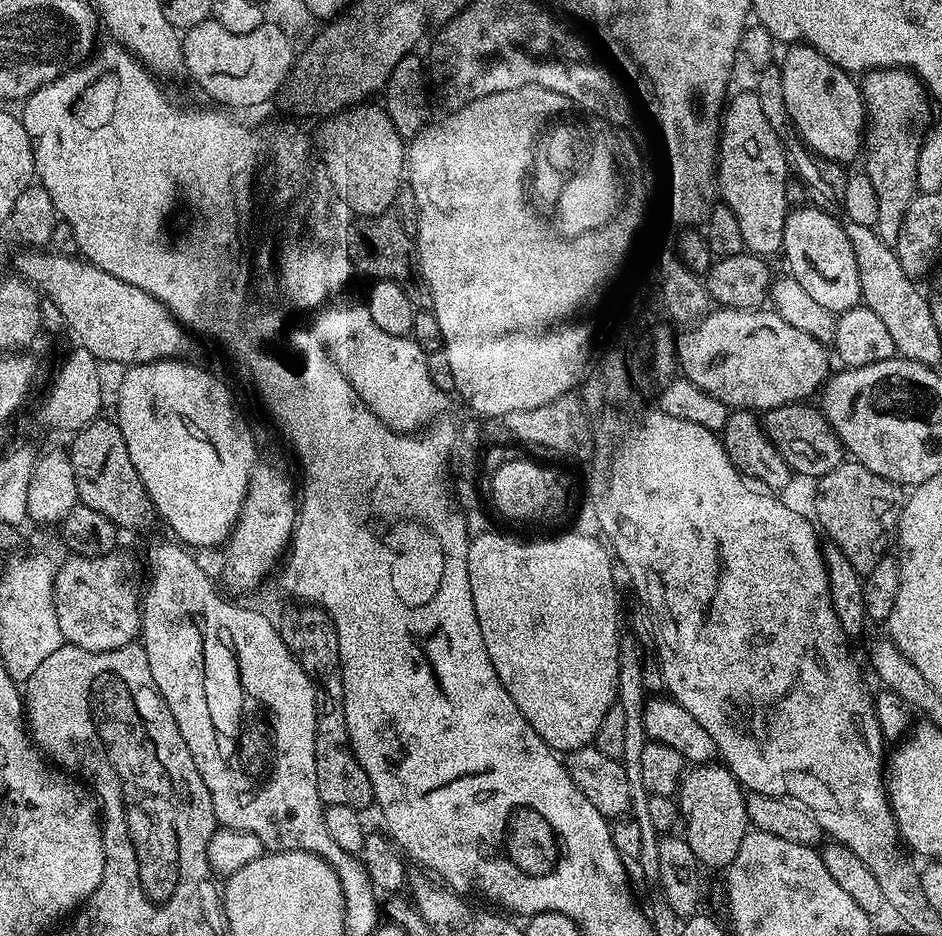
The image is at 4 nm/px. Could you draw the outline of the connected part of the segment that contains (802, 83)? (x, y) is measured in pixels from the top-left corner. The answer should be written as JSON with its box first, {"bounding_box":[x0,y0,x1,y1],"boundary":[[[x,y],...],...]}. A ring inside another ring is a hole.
{"bounding_box":[778,44,866,165],"boundary":[[[794,44],[787,49],[784,61],[778,64],[782,74],[782,98],[788,111],[791,127],[798,133],[801,141],[821,161],[835,162],[837,165],[847,165],[847,160],[852,160],[861,155],[866,131],[866,113],[864,110],[864,94],[859,83],[856,84],[849,73],[840,69],[837,64],[830,62],[826,54],[809,44]]]}

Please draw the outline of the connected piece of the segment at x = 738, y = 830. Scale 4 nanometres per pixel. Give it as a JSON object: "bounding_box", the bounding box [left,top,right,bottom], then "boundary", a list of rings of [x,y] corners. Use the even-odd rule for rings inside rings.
{"bounding_box":[678,762,750,869],"boundary":[[[720,762],[693,767],[683,777],[678,796],[682,828],[684,824],[682,836],[688,841],[694,857],[705,869],[727,869],[742,847],[742,838],[746,838],[750,830],[746,796],[732,771]]]}

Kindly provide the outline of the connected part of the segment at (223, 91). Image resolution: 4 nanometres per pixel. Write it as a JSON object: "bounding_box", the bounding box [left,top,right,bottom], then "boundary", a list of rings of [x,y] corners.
{"bounding_box":[183,18,294,110],"boundary":[[[211,18],[183,33],[184,68],[192,80],[209,96],[209,101],[228,110],[252,108],[264,104],[276,91],[281,91],[292,71],[294,51],[285,29],[266,22],[250,34],[230,34]]]}

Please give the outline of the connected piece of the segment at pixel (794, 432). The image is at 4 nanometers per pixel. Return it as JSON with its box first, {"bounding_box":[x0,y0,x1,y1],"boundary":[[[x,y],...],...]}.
{"bounding_box":[762,402,846,477],"boundary":[[[808,402],[787,404],[781,408],[771,408],[762,416],[768,441],[778,450],[778,454],[782,454],[782,458],[797,477],[825,476],[846,460],[846,449],[838,434],[830,426],[823,411],[819,407],[811,408],[812,406]]]}

